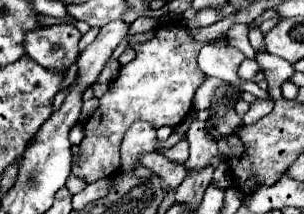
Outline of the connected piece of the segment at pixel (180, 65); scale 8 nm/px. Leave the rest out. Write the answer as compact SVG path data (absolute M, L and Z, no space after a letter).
M171 24L171 26L157 28L155 36L149 42L133 46L133 50L137 52L135 60L121 66L119 76L111 82L109 92L101 98L99 108L93 112L93 116L87 120L87 124L83 128L85 136L79 144L79 154L73 158L71 174L75 174L77 178L83 178L87 184L91 184L99 178L107 178L113 172L117 172L119 170L119 150L121 150L123 134L137 120L151 122L155 128L163 128L163 126L175 128L187 118L187 114L191 112L191 102L193 102L195 88L203 82L203 72L197 68L197 52L203 44L195 42L191 36L193 36L193 32L189 28L183 28L181 24Z

